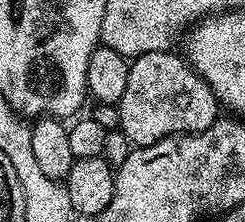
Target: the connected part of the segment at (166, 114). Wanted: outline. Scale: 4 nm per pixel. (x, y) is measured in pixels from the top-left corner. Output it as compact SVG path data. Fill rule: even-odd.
M170 50L148 52L130 62L128 84L124 87L124 96L120 96L116 105L120 112L120 129L135 147L151 146L174 134L199 134L220 117L220 103L212 88L181 53L174 53Z

